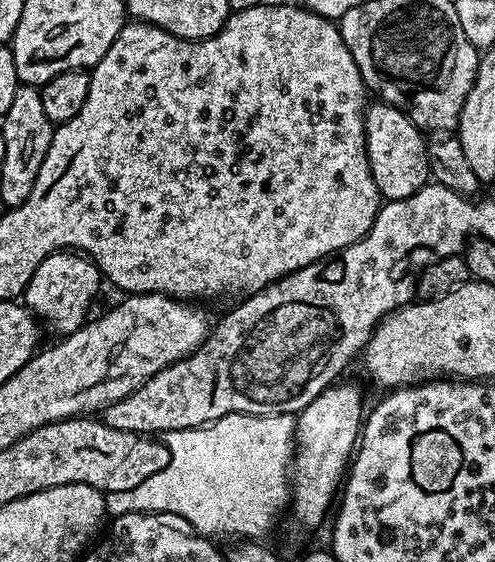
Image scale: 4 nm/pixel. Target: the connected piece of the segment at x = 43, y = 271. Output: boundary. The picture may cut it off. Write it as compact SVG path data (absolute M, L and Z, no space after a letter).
M69 250L52 252L35 270L33 276L28 277L25 284L23 303L38 321L49 323L53 332L58 332L58 337L64 338L86 323L90 315L89 303L93 295L103 285L100 268L84 254L74 254Z

